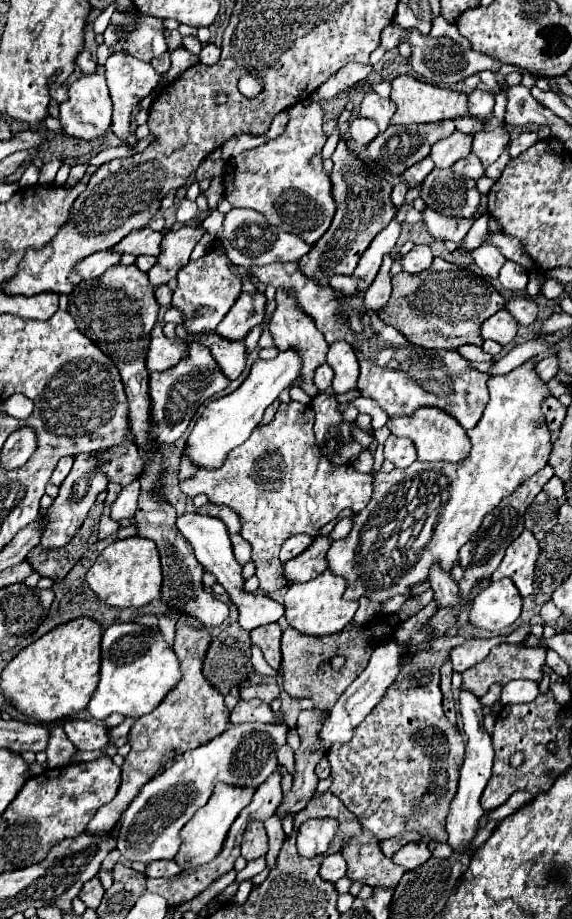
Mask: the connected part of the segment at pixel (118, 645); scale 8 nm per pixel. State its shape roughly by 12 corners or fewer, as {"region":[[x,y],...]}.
{"region":[[111,624],[87,710],[145,716],[183,674],[161,630]]}

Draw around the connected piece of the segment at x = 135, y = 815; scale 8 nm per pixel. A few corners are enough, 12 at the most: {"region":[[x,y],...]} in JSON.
{"region":[[233,724],[123,812],[129,862],[173,860],[217,782],[257,788],[285,724]]}

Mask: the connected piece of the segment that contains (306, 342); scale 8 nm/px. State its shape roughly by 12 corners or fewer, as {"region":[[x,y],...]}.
{"region":[[277,290],[269,332],[277,350],[303,360],[301,388],[315,398],[313,372],[329,344],[299,312],[293,296]]}

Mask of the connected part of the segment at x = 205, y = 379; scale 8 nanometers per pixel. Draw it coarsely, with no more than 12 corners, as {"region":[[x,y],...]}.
{"region":[[197,340],[187,358],[149,374],[157,444],[183,436],[197,408],[229,386]]}

